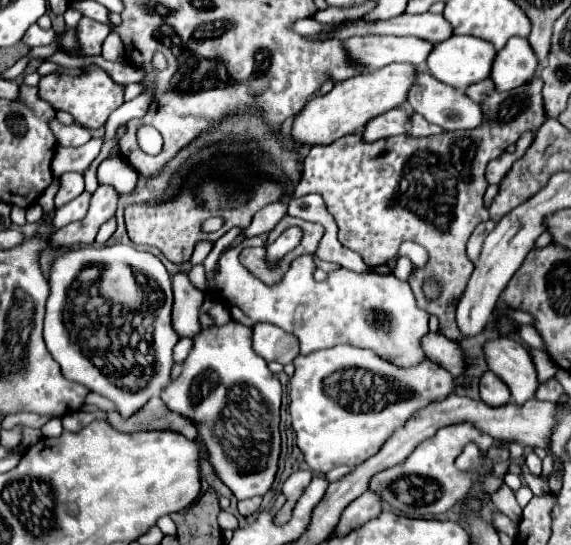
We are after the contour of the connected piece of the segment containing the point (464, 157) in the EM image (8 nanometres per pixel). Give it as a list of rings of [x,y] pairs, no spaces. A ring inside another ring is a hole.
[[[489,78],[469,86],[465,94],[473,102],[479,102],[483,110],[483,126],[477,126],[475,130],[453,130],[427,138],[411,138],[407,134],[401,134],[401,136],[377,140],[373,144],[363,142],[359,134],[349,134],[329,146],[313,146],[309,156],[303,160],[301,180],[295,186],[291,198],[301,198],[313,192],[321,194],[329,214],[335,218],[339,226],[339,242],[345,248],[361,254],[367,266],[379,266],[395,258],[399,246],[405,240],[413,240],[421,244],[429,252],[429,262],[425,268],[415,267],[409,280],[417,298],[417,306],[427,310],[429,314],[439,316],[441,334],[445,334],[451,340],[461,340],[463,336],[455,324],[453,304],[463,294],[469,276],[473,272],[473,262],[465,254],[465,244],[471,232],[475,230],[475,226],[489,220],[489,212],[483,206],[483,194],[489,186],[485,178],[485,168],[491,160],[499,158],[509,144],[515,144],[525,130],[537,130],[543,124],[545,112],[543,112],[541,88],[543,88],[541,78],[535,78],[529,84],[523,84],[515,90],[501,92],[501,94],[495,92],[493,82]],[[429,280],[435,280],[441,286],[441,294],[435,300],[427,300],[423,292],[422,286]]]

